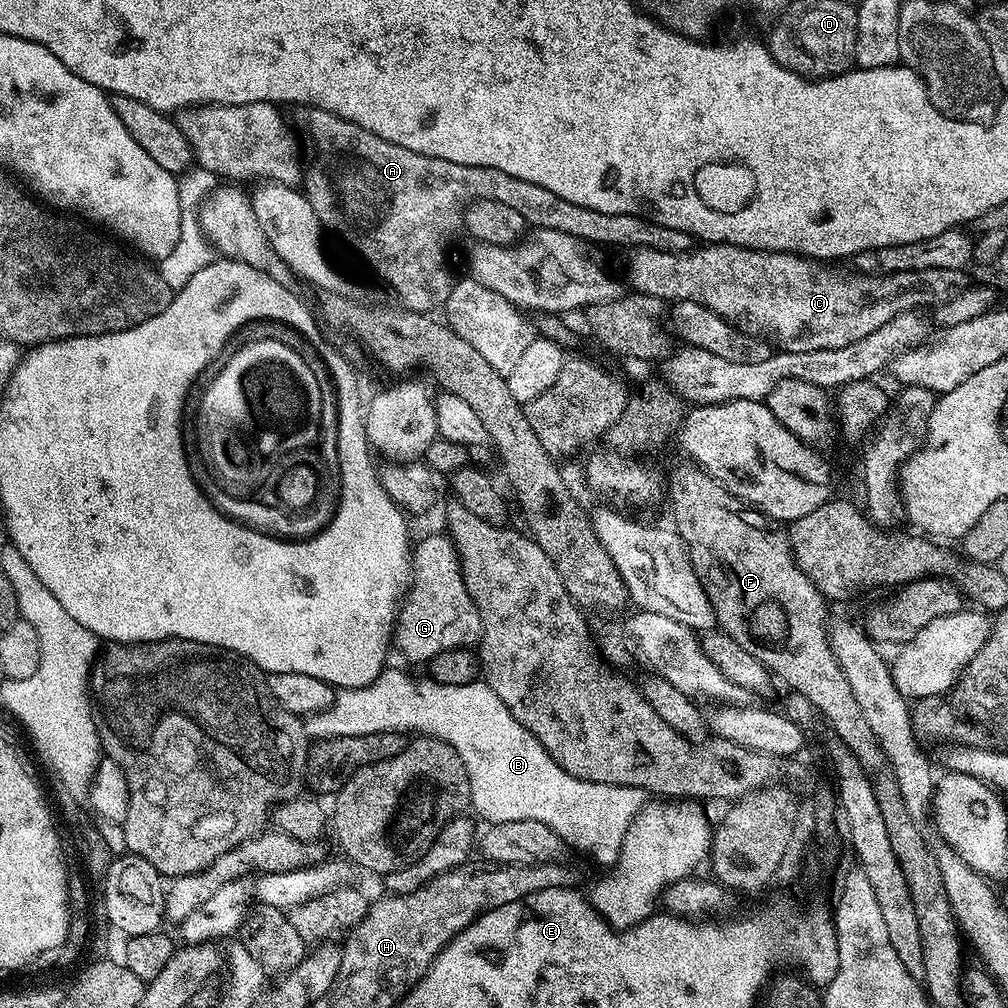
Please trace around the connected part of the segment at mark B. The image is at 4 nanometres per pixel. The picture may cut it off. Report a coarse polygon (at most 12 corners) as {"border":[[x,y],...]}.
{"border":[[385,667],[312,738],[446,742],[489,825],[542,822],[611,866],[643,788],[574,778],[487,682]]}

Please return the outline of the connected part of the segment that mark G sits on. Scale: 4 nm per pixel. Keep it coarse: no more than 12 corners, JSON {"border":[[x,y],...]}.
{"border":[[415,545],[394,644],[412,660],[474,640],[456,548]]}

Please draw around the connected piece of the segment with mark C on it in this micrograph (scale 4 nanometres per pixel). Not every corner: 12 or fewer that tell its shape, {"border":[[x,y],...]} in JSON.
{"border":[[636,246],[633,293],[788,351],[844,347],[959,268],[867,276],[795,252]]}

